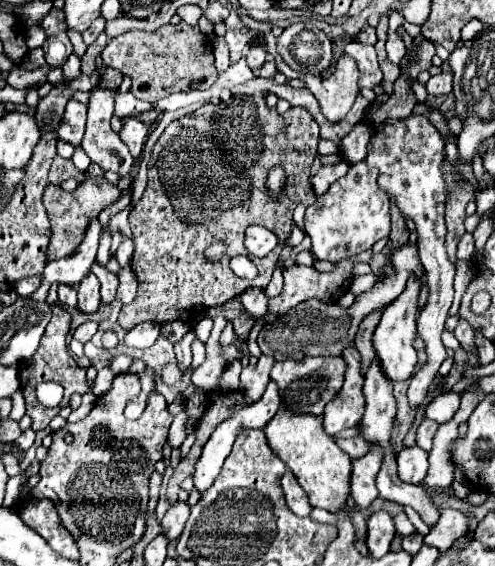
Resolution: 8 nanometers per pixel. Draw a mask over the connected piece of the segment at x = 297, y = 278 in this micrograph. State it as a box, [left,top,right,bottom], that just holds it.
[267,259,355,315]

